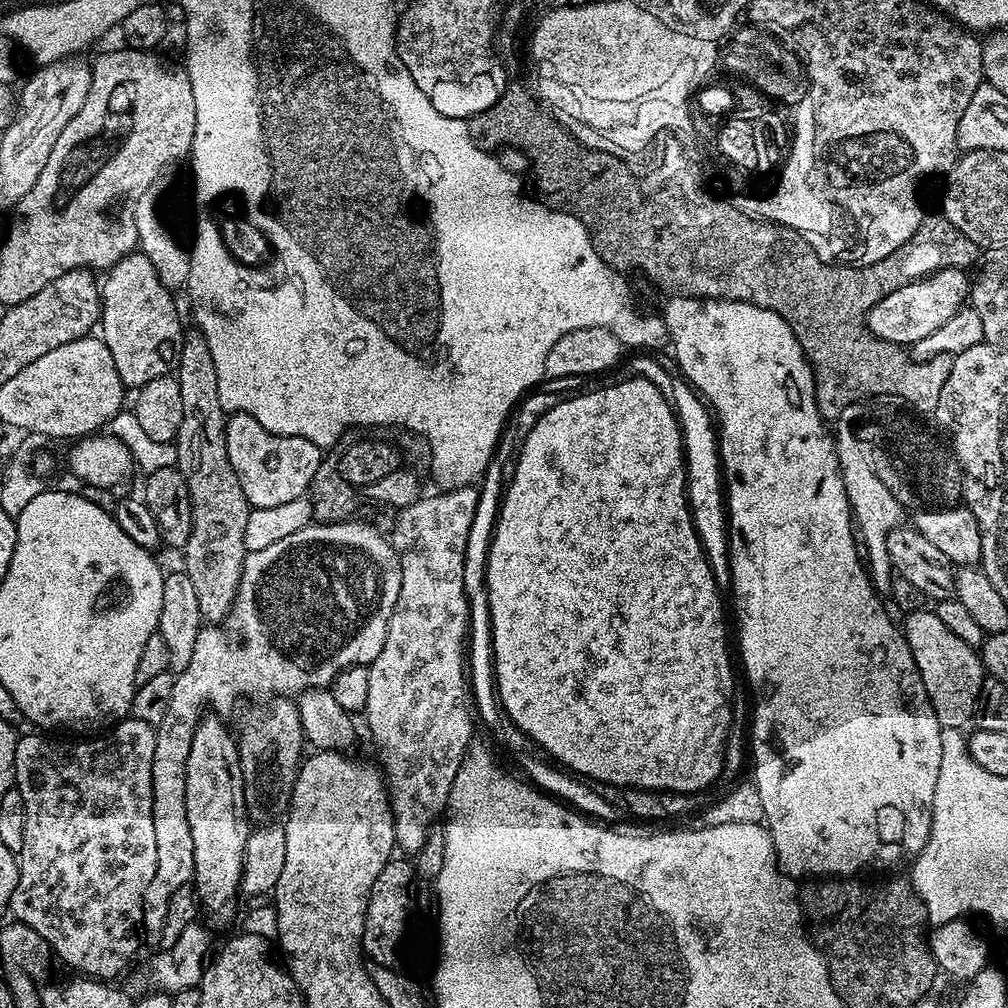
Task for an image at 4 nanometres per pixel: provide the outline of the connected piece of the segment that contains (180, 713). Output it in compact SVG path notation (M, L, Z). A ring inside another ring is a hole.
M353 518L343 524L313 522L298 530L298 534L290 534L290 538L274 542L274 546L266 546L266 550L254 550L245 555L238 594L230 613L237 634L244 636L244 644L238 637L231 636L224 626L201 627L198 642L194 642L190 666L176 676L170 707L166 709L162 722L155 725L152 813L158 862L154 866L154 878L150 886L146 886L144 895L145 925L163 925L174 894L194 877L194 842L186 818L186 762L196 725L206 712L204 707L209 704L213 713L225 714L235 706L236 699L243 692L268 692L264 694L292 698L305 689L327 689L343 668L367 666L378 658L402 586L400 559L385 533L383 536L374 525L359 524L358 520Z

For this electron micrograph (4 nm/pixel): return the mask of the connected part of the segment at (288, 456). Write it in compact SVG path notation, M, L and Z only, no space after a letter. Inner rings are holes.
M234 412L227 417L225 426L226 451L230 463L242 484L242 491L245 494L252 508L273 508L282 506L286 502L294 502L301 499L311 489L314 473L318 471L322 459L322 449L314 446L306 438L297 436L279 436L270 430L266 430L254 418L245 412Z

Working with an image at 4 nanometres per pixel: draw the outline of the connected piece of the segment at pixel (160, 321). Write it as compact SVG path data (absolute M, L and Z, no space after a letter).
M139 250L129 252L115 266L107 269L105 276L108 277L105 280L103 277L102 280L98 328L106 346L110 346L110 352L114 354L114 364L118 366L118 374L124 385L137 390L151 379L173 375L180 362L186 327L184 328L183 322L180 321L180 312L172 301L173 293L159 280L158 270L151 264L150 258Z

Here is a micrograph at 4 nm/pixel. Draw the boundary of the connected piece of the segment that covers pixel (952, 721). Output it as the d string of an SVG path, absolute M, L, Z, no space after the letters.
M912 610L905 615L908 617L905 618L904 624L902 620L904 637L914 654L922 686L926 686L926 694L934 706L934 714L941 728L963 729L964 724L973 723L978 694L982 690L982 682L986 675L979 651L966 646L962 638L957 638L940 621L935 611L920 611Z

